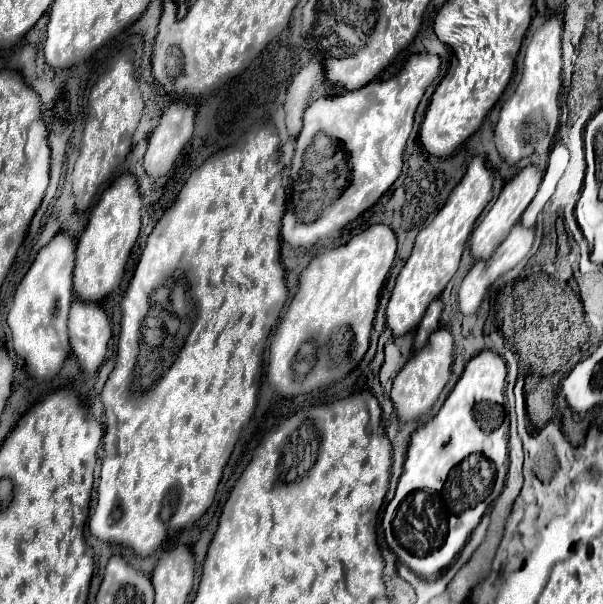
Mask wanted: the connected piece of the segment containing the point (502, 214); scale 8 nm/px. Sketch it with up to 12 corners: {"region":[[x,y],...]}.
{"region":[[526,166],[502,188],[470,236],[488,260],[536,196],[542,172]]}

